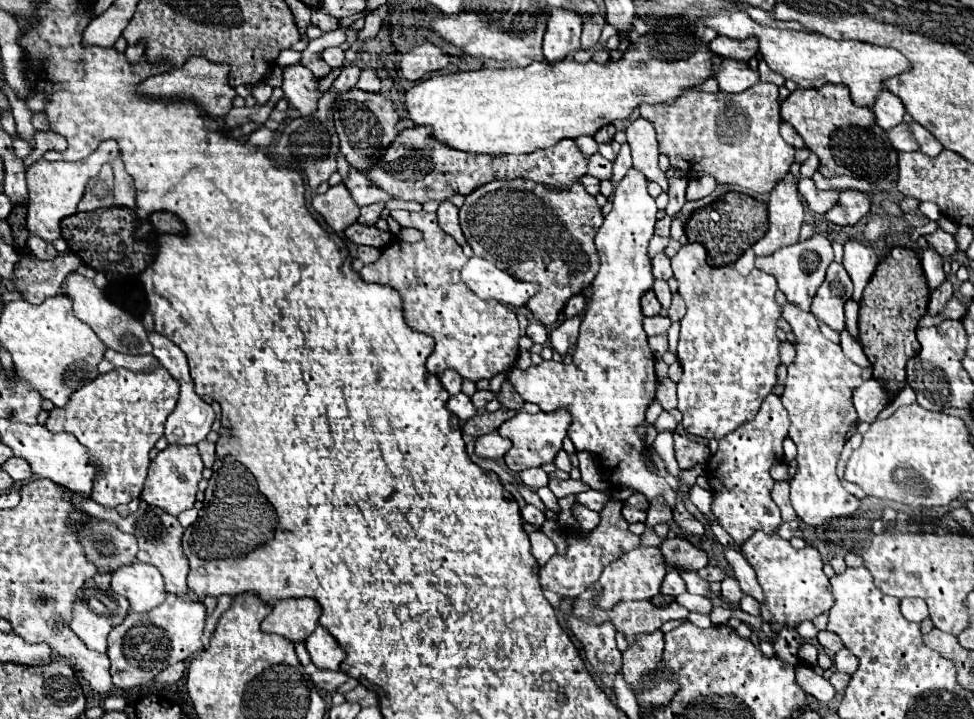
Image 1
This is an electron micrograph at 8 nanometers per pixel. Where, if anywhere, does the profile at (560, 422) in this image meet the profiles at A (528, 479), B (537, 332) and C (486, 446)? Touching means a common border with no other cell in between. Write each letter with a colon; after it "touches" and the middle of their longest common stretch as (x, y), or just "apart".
A: touches (529, 468)
B: apart
C: touches (506, 438)

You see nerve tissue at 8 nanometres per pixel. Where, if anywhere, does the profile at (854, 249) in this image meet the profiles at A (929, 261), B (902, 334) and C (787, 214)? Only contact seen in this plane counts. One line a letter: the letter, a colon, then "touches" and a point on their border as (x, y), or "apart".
A: apart
B: touches (870, 279)
C: apart

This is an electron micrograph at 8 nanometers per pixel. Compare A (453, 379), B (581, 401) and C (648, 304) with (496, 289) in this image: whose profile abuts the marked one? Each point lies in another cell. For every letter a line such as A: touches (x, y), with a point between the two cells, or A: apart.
A: apart
B: apart
C: apart

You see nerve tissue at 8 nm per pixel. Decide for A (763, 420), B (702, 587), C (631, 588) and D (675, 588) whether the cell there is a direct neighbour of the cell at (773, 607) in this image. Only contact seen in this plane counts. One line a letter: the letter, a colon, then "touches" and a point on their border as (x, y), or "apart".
A: touches (762, 532)
B: apart
C: apart
D: apart

